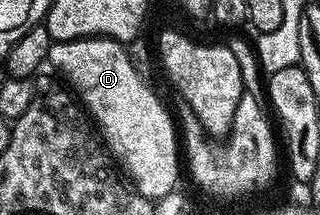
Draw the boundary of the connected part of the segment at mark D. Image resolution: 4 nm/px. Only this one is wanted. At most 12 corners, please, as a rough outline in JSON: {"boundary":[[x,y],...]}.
{"boundary":[[109,37],[47,61],[141,195],[176,188],[177,125]]}

